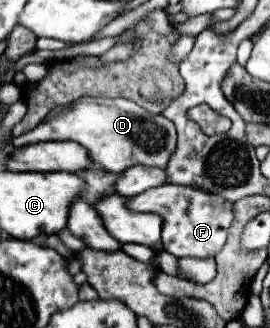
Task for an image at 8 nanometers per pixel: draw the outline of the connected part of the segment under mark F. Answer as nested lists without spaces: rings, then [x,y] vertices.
[[[164,184],[164,186],[150,188],[142,194],[130,196],[124,202],[126,202],[128,210],[156,212],[164,218],[164,228],[162,228],[164,250],[178,256],[178,258],[216,256],[222,250],[222,246],[226,244],[228,228],[232,224],[232,204],[218,194],[202,192],[200,188]]]

